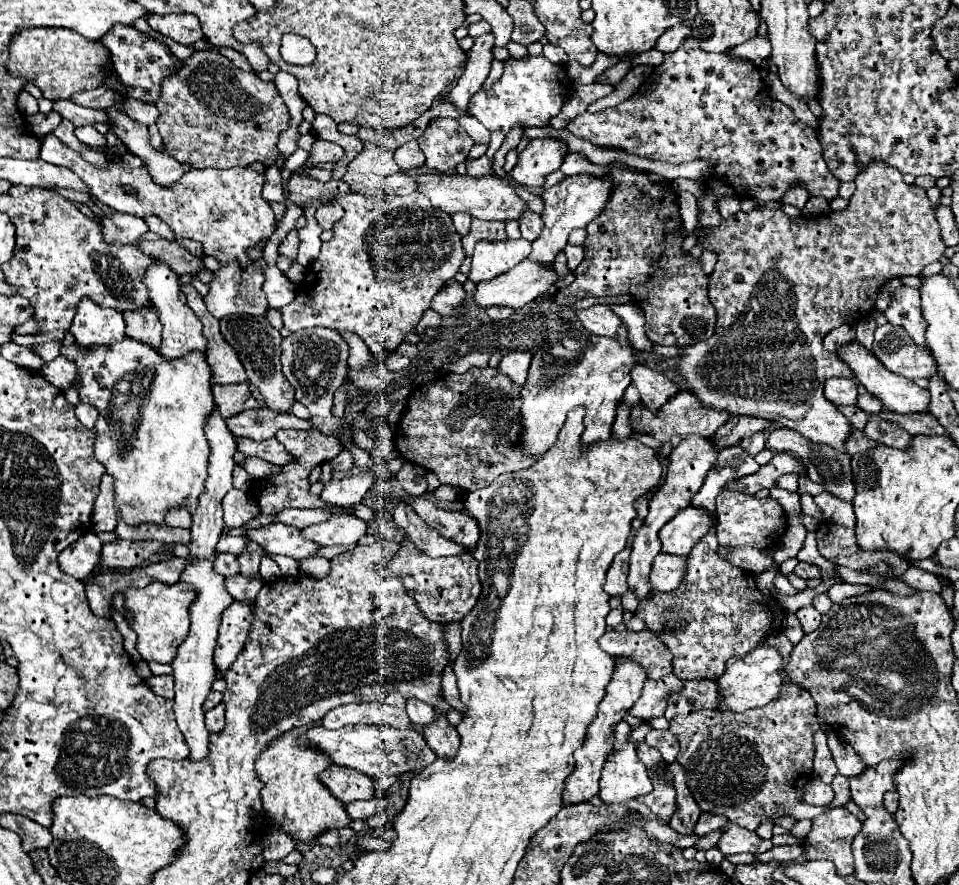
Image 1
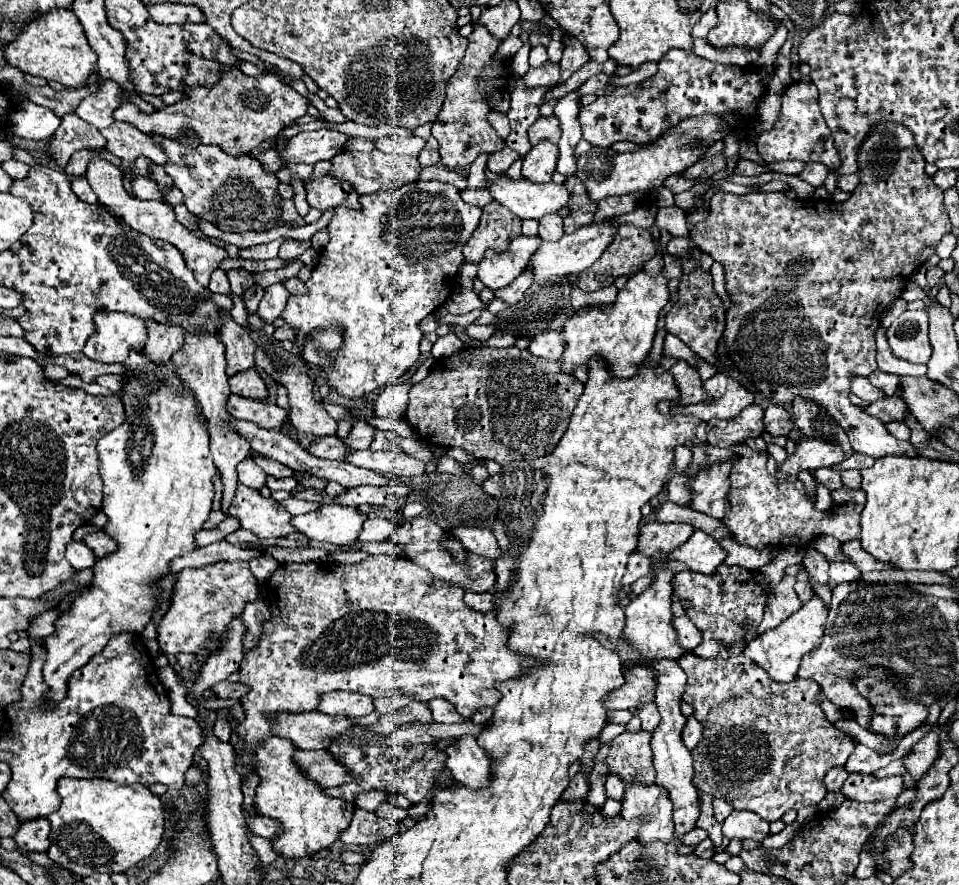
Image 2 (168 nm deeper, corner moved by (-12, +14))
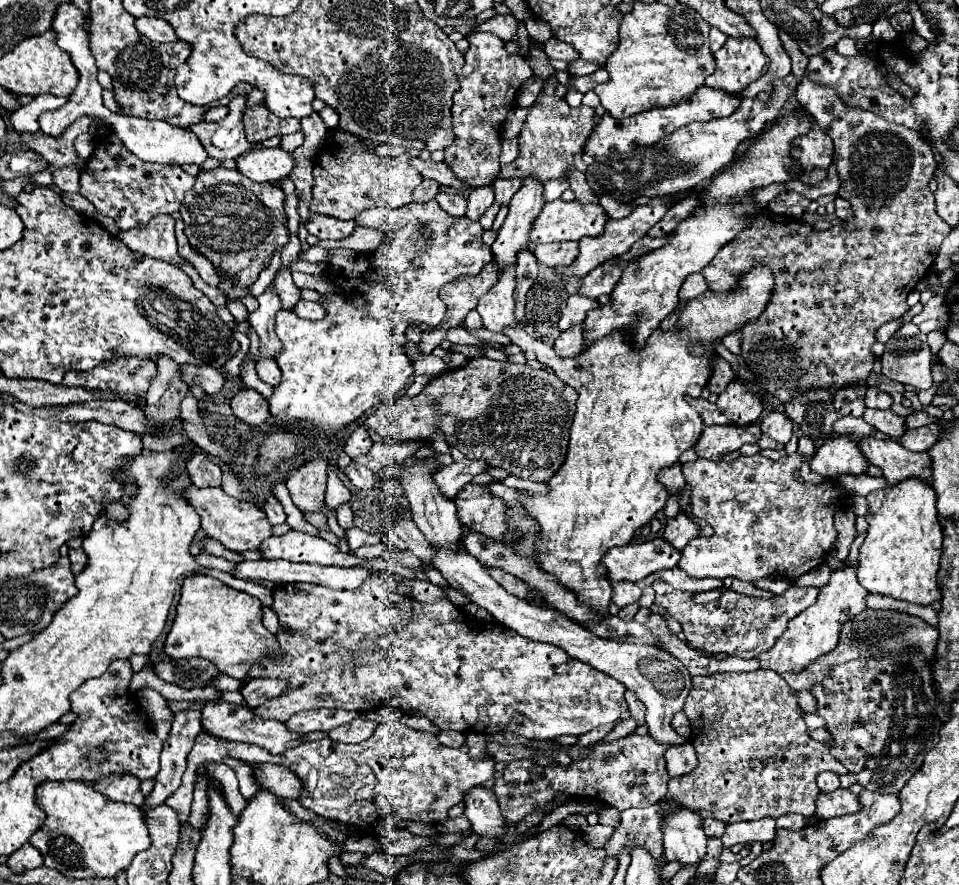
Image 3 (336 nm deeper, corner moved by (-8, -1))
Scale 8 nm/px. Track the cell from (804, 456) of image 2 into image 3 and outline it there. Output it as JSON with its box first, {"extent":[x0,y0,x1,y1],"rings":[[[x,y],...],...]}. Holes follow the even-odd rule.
{"extent":[810,437,868,477],"rings":[[[832,437],[816,451],[810,461],[812,471],[822,477],[840,477],[840,475],[860,475],[868,469],[868,461],[858,449],[858,443],[848,437]]]}

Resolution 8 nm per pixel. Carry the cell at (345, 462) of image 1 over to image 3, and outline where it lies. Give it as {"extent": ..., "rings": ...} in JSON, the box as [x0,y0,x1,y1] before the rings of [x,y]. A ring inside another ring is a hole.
{"extent":[344,427,372,459],"rings":[[[358,427],[358,429],[350,435],[350,439],[346,441],[344,451],[346,451],[352,459],[356,459],[358,455],[368,453],[368,451],[370,451],[370,447],[372,447],[372,439],[370,439],[368,431],[366,431],[364,427]]]}

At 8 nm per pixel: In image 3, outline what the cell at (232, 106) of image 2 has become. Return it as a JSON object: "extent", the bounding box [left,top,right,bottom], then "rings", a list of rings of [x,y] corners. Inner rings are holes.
{"extent":[242,103,300,143],"rings":[[[264,103],[246,107],[242,115],[242,123],[248,143],[260,143],[274,135],[288,135],[300,131],[298,119],[280,119],[272,115],[268,107],[264,107]]]}

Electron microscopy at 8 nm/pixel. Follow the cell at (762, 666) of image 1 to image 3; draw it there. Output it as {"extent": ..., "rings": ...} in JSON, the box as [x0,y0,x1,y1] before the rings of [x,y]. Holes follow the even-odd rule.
{"extent":[758,565,868,675],"rings":[[[848,565],[840,571],[834,571],[828,585],[824,585],[820,589],[818,601],[814,605],[810,605],[808,609],[804,609],[794,619],[790,619],[788,629],[784,631],[784,635],[780,635],[776,645],[770,651],[766,651],[764,655],[758,655],[760,667],[776,671],[778,675],[798,673],[804,667],[808,667],[810,663],[814,663],[818,657],[822,657],[824,653],[832,651],[838,643],[842,623],[866,609],[866,603],[864,603],[866,595],[868,595],[868,591],[864,591],[864,587],[860,587],[854,567]]]}

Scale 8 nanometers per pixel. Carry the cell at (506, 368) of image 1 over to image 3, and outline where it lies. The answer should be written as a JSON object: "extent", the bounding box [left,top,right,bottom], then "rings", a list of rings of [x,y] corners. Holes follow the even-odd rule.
{"extent":[554,325,584,357],"rings":[[[576,325],[576,327],[570,327],[568,331],[564,331],[556,341],[554,341],[554,351],[556,355],[560,357],[576,357],[580,355],[580,347],[584,347],[584,341],[582,341],[582,327]]]}

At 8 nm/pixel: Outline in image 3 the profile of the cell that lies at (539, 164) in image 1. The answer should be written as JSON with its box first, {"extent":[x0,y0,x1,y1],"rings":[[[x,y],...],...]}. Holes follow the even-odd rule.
{"extent":[492,179,544,267],"rings":[[[524,179],[522,187],[508,205],[508,217],[492,245],[494,259],[500,267],[516,263],[516,255],[522,247],[528,245],[532,221],[540,215],[544,203],[544,185],[536,183],[536,179]]]}

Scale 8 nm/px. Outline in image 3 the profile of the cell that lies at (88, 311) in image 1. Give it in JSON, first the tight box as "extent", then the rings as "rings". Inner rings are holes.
{"extent":[62,359,156,403],"rings":[[[108,359],[108,363],[98,363],[92,371],[76,373],[80,379],[64,379],[62,385],[82,385],[94,391],[108,389],[132,403],[132,399],[144,397],[154,375],[156,363],[152,359]]]}

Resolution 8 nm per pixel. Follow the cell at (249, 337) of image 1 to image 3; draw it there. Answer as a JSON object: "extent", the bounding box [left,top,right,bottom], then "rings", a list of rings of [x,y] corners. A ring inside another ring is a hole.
{"extent":[286,457,326,511],"rings":[[[316,457],[290,471],[286,487],[300,511],[320,511],[326,491],[326,457]]]}

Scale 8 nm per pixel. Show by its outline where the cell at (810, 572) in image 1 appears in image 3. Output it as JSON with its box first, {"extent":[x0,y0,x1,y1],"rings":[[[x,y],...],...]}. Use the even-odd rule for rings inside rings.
{"extent":[654,581,820,659],"rings":[[[654,581],[656,591],[656,605],[668,609],[670,617],[674,617],[684,631],[686,641],[694,649],[702,649],[708,653],[728,653],[732,657],[754,659],[762,651],[768,651],[776,639],[784,633],[786,623],[802,613],[806,607],[816,603],[820,589],[818,587],[790,587],[782,597],[776,595],[774,599],[758,599],[750,595],[736,593],[726,589],[718,601],[696,605],[692,601],[692,593],[672,589],[664,581]]]}

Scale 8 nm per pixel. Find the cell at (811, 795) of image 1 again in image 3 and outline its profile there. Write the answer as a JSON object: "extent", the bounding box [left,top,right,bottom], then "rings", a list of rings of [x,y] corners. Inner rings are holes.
{"extent":[818,771,840,791],"rings":[[[822,771],[818,775],[818,787],[820,787],[820,791],[836,791],[840,787],[840,781],[830,771]]]}

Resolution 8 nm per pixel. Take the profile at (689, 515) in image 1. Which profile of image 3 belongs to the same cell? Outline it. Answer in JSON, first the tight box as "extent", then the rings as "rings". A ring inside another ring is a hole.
{"extent":[604,537,680,581],"rings":[[[654,537],[644,543],[630,543],[616,547],[604,555],[604,567],[610,581],[640,581],[656,571],[672,569],[680,561],[680,551],[666,539]]]}

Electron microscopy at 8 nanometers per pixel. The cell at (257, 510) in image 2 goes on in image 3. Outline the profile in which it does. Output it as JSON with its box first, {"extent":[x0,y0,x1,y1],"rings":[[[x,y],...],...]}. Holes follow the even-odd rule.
{"extent":[184,487,272,553],"rings":[[[188,487],[184,491],[184,495],[186,495],[188,503],[192,503],[196,507],[198,515],[202,517],[202,529],[208,533],[208,537],[218,539],[230,551],[244,553],[248,549],[260,549],[260,543],[264,539],[272,537],[272,525],[268,523],[266,513],[252,503],[242,503],[242,501],[226,495],[222,487],[206,487],[206,489]]]}

